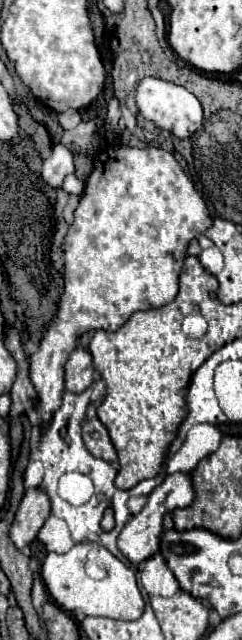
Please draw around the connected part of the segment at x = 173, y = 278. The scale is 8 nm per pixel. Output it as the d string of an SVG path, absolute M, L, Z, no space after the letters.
M108 145L102 153L100 153L94 161L94 167L88 179L86 179L86 187L82 193L82 199L80 199L80 205L78 209L74 211L74 221L62 241L62 261L64 261L64 293L58 301L58 311L54 315L54 319L50 321L50 325L46 327L44 335L42 335L42 341L38 345L38 353L30 355L30 379L34 383L34 389L38 393L38 411L42 415L42 421L48 421L52 417L52 411L56 411L56 407L60 407L60 399L62 399L62 391L64 391L64 365L70 357L70 353L76 349L78 345L78 339L88 333L88 331L96 331L96 329L104 329L104 331L116 331L120 329L128 317L134 313L134 311L140 311L140 309L152 309L152 307L160 307L160 305L166 305L170 303L174 297L176 297L176 291L178 291L178 275L180 275L180 269L184 265L184 259L186 259L186 249L188 249L188 243L200 235L204 235L208 229L212 227L212 217L208 213L208 207L202 194L194 187L194 183L186 177L186 173L182 171L182 167L178 165L178 161L174 159L172 153L168 151L162 151L162 149L136 149L136 147L112 147Z

